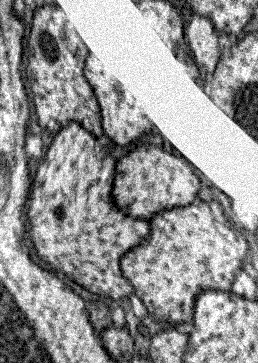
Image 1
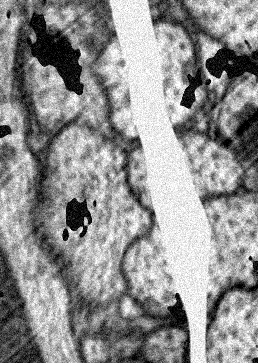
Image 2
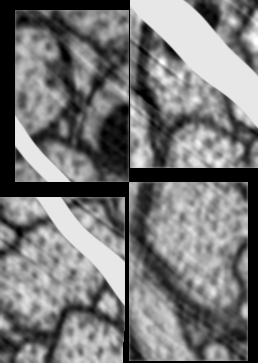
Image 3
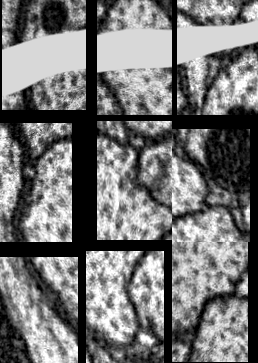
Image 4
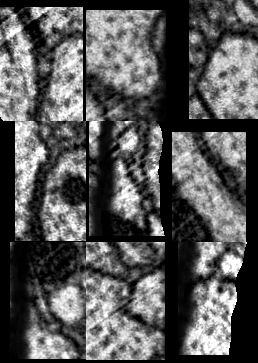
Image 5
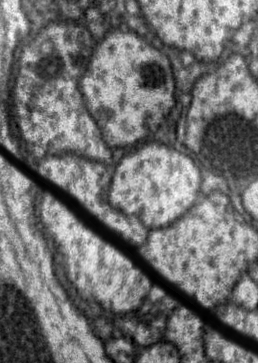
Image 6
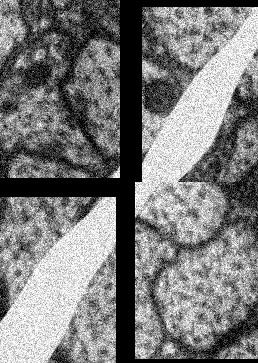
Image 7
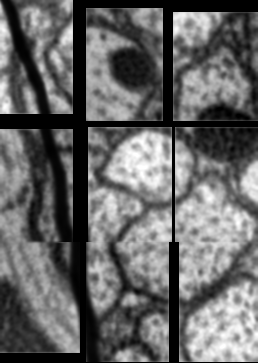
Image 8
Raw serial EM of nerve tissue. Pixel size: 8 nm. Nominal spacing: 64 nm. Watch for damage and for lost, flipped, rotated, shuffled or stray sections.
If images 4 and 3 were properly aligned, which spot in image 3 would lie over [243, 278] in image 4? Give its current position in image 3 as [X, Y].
[101, 296]

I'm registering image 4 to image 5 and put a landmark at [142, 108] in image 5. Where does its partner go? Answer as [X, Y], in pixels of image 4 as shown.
[122, 361]

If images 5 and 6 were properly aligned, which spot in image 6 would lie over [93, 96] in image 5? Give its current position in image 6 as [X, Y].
[85, 308]

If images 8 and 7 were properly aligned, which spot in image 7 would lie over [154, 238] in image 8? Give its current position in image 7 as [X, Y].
[184, 282]

